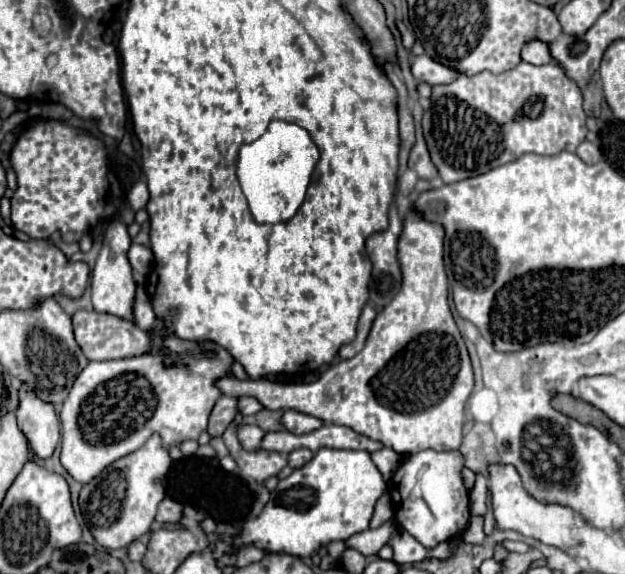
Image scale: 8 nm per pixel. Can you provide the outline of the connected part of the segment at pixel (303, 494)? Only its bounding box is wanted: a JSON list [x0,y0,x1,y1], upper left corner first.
[237,450,387,556]

